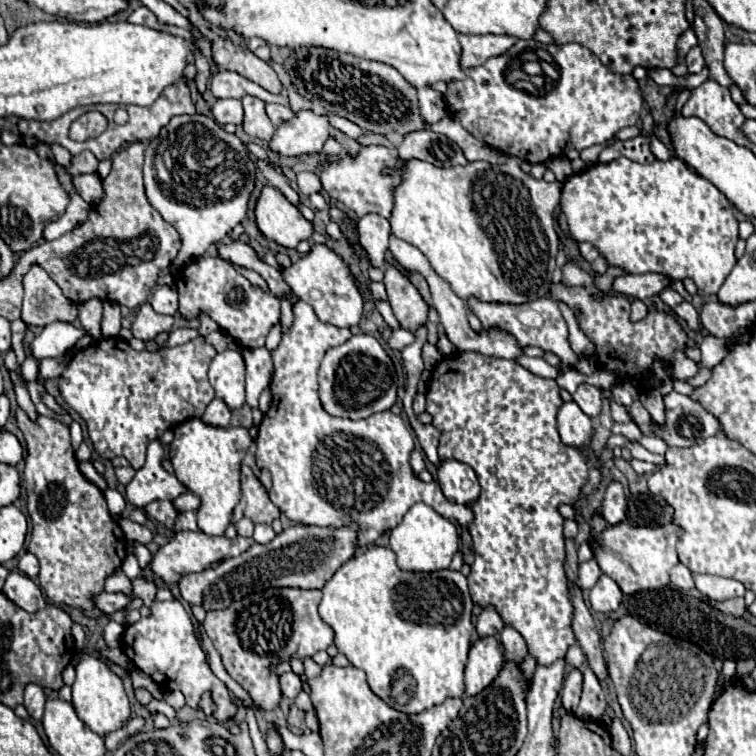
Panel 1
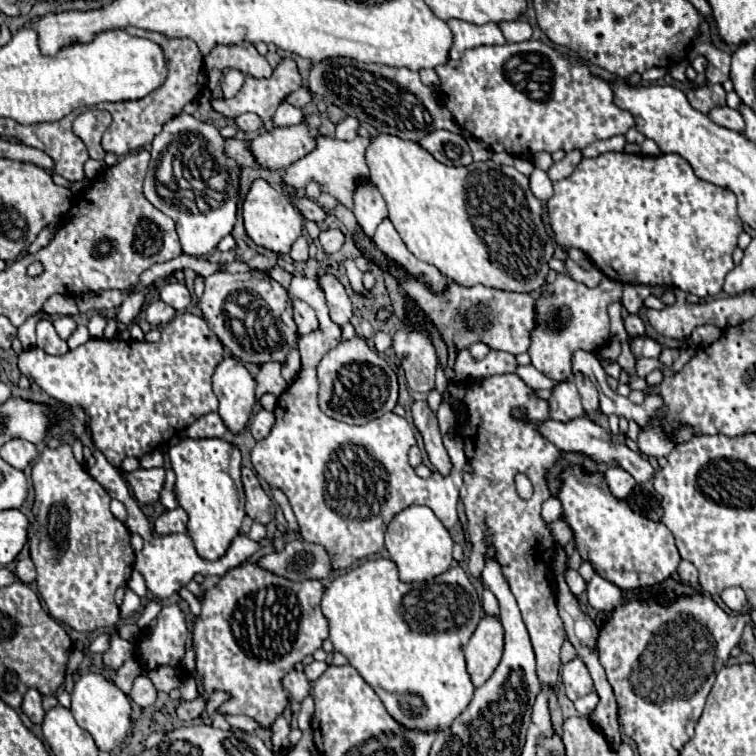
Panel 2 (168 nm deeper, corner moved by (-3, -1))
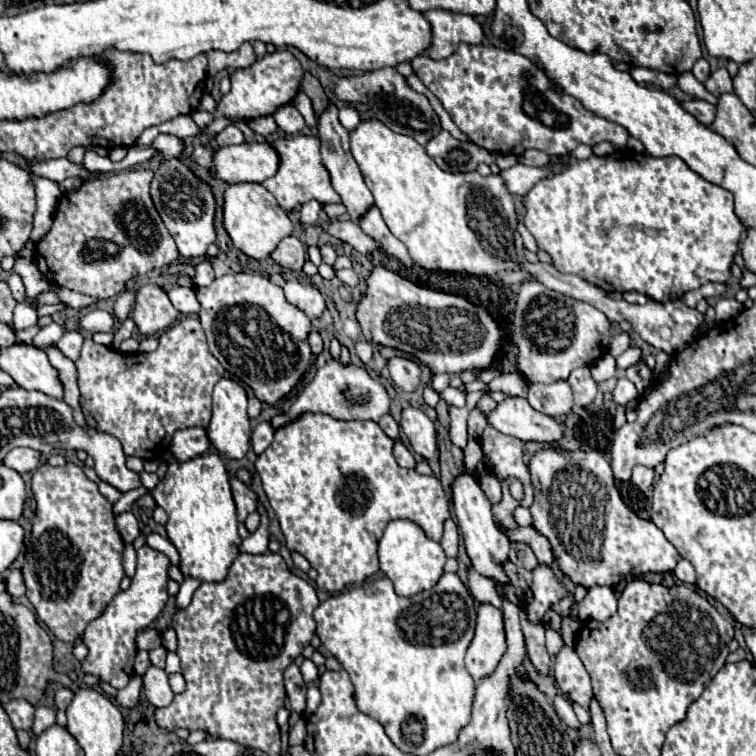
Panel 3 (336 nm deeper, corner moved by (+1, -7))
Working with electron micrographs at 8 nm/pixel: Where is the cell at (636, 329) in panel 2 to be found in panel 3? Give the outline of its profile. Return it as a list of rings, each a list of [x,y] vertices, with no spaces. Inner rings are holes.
[[[621,333],[621,335],[617,335],[617,337],[611,339],[609,353],[611,353],[613,357],[619,357],[627,347],[629,347],[629,335],[627,335],[627,333]]]

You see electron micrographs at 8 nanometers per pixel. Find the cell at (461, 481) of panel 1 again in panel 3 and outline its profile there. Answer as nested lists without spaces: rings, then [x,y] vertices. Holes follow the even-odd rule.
[[[403,409],[401,421],[399,421],[403,433],[407,435],[413,451],[423,455],[425,459],[437,456],[437,432],[431,419],[419,411],[419,409]]]

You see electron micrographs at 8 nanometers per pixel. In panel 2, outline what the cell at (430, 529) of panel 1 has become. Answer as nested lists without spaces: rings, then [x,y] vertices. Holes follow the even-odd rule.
[[[411,505],[401,511],[387,527],[385,547],[399,567],[399,579],[409,581],[429,581],[451,567],[453,561],[453,539],[437,515],[423,505]]]

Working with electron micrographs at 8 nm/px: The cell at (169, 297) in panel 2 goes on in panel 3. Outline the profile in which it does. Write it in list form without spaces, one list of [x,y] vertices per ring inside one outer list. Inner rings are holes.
[[[175,287],[169,291],[169,299],[181,315],[197,315],[201,309],[193,287]]]

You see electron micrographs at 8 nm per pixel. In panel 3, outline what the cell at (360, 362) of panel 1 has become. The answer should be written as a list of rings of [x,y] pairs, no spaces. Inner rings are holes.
[[[337,339],[331,341],[329,353],[331,353],[333,361],[327,361],[323,367],[317,369],[311,383],[303,389],[303,393],[291,405],[291,409],[289,409],[291,421],[299,419],[303,413],[327,413],[327,415],[331,415],[335,419],[343,419],[343,421],[351,421],[351,419],[379,421],[389,411],[389,395],[387,395],[385,387],[379,381],[371,379],[367,375],[367,371],[361,367],[355,367],[355,365],[341,367],[337,361],[337,355],[339,355]]]

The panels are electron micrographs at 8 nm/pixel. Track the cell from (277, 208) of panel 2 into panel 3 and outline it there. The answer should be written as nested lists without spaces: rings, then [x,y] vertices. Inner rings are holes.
[[[235,183],[225,189],[223,205],[223,227],[231,237],[231,243],[247,257],[265,259],[273,253],[277,243],[291,235],[293,225],[287,213],[279,207],[275,197],[261,183]]]

